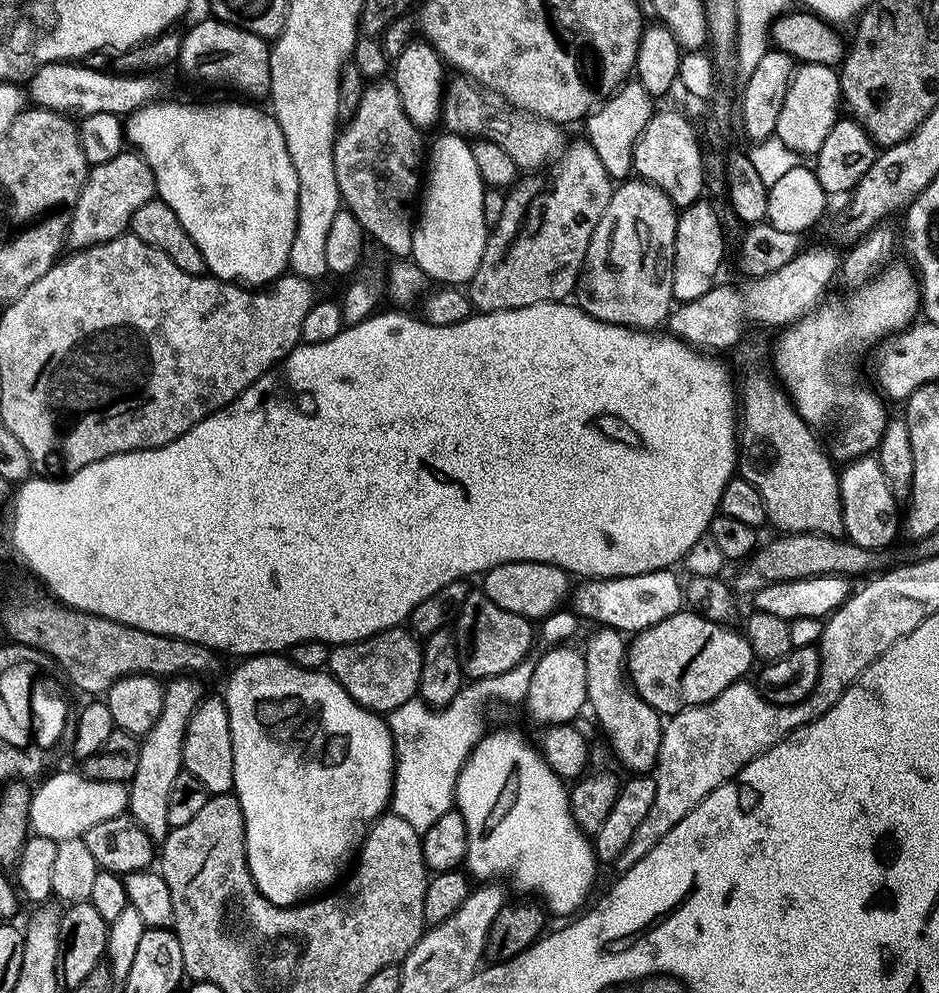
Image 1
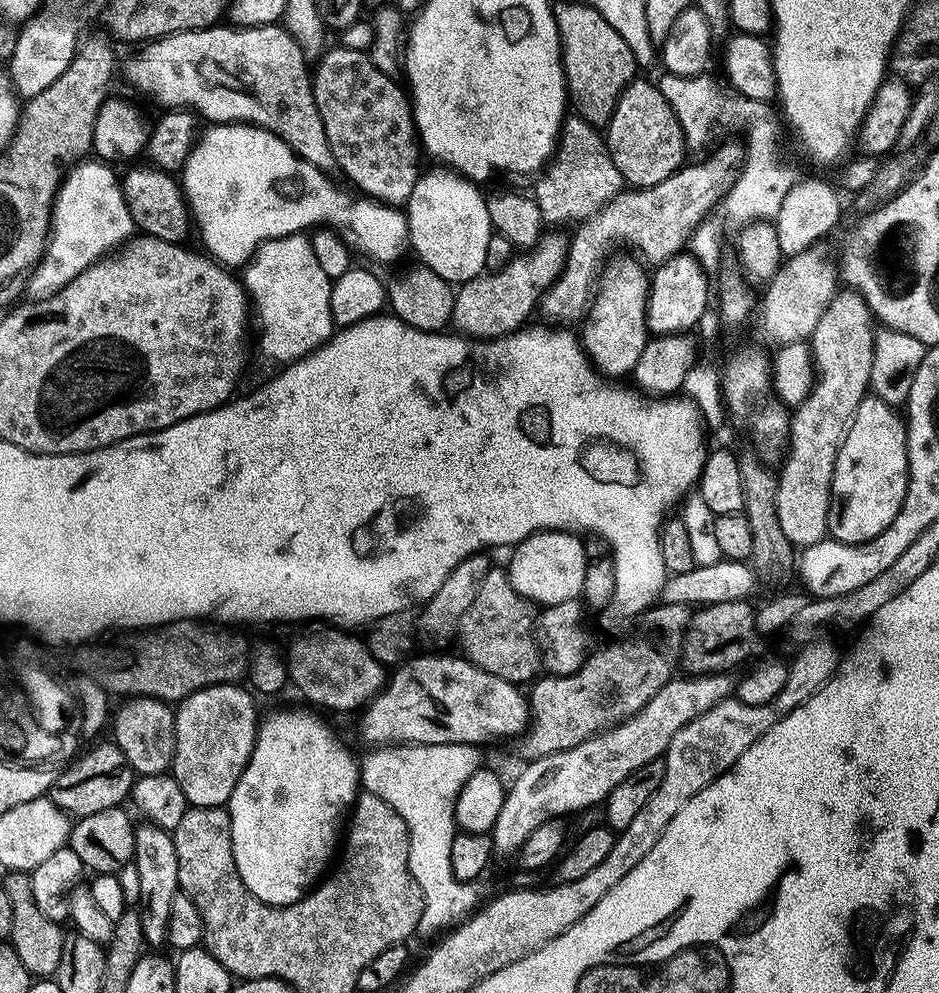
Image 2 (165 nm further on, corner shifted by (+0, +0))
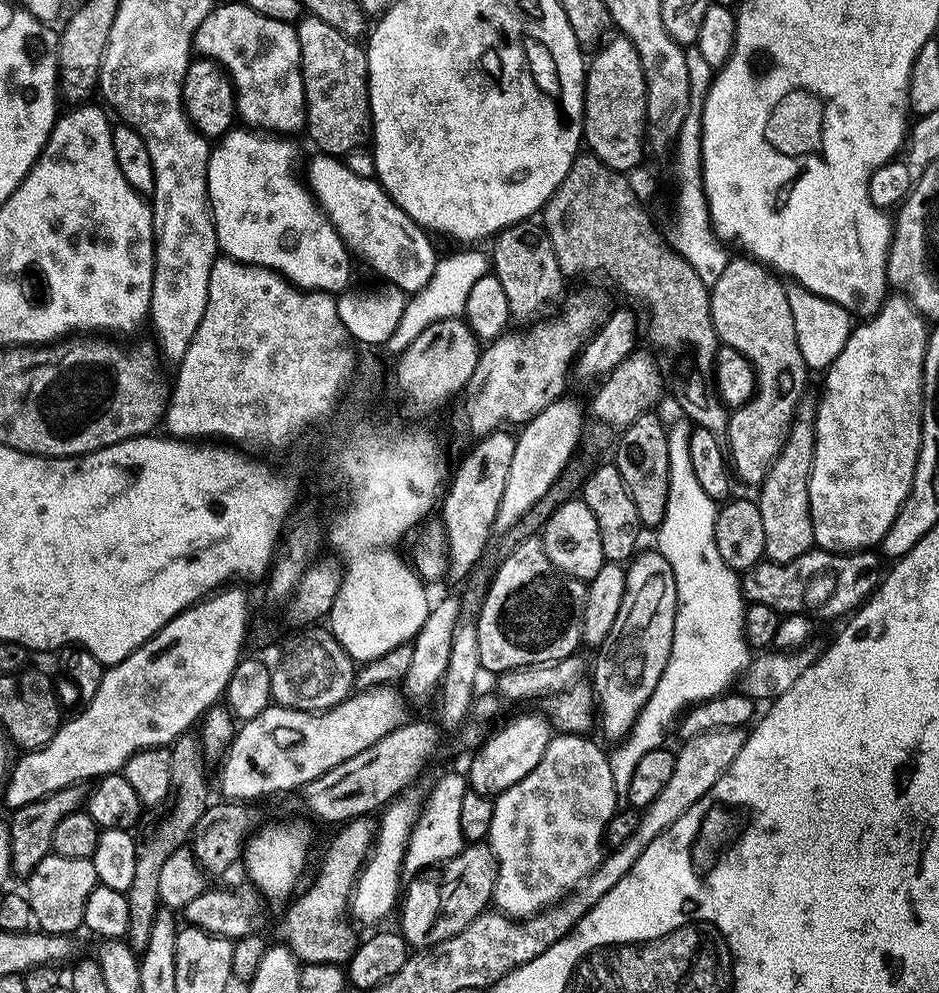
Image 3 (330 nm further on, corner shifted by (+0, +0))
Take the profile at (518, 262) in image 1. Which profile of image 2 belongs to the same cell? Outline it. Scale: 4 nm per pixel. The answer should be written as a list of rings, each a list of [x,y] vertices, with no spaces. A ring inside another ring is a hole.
[[[548,230],[541,235],[540,241],[536,247],[527,254],[513,255],[508,264],[502,266],[496,271],[485,271],[483,274],[461,283],[455,289],[455,298],[453,306],[453,316],[451,327],[461,336],[475,338],[476,340],[492,340],[495,336],[505,336],[508,332],[514,332],[517,328],[525,327],[529,323],[528,315],[537,311],[540,299],[544,292],[560,276],[564,269],[564,263],[568,257],[567,235],[563,236],[563,231]]]

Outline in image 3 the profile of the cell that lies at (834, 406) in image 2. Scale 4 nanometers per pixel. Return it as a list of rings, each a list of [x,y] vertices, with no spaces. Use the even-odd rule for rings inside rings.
[[[808,402],[801,403],[792,428],[778,458],[770,466],[766,478],[758,486],[758,503],[762,510],[762,526],[766,529],[765,557],[771,563],[794,562],[798,554],[814,547],[814,526],[810,514],[810,470],[816,445],[816,409]]]

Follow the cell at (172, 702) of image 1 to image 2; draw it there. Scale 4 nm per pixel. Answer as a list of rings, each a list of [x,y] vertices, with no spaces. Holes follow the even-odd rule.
[[[147,822],[141,825],[136,828],[134,834],[134,866],[138,870],[138,890],[140,891],[138,911],[145,945],[149,949],[160,950],[168,944],[170,905],[174,903],[174,898],[180,891],[178,850],[172,841],[172,833]]]

